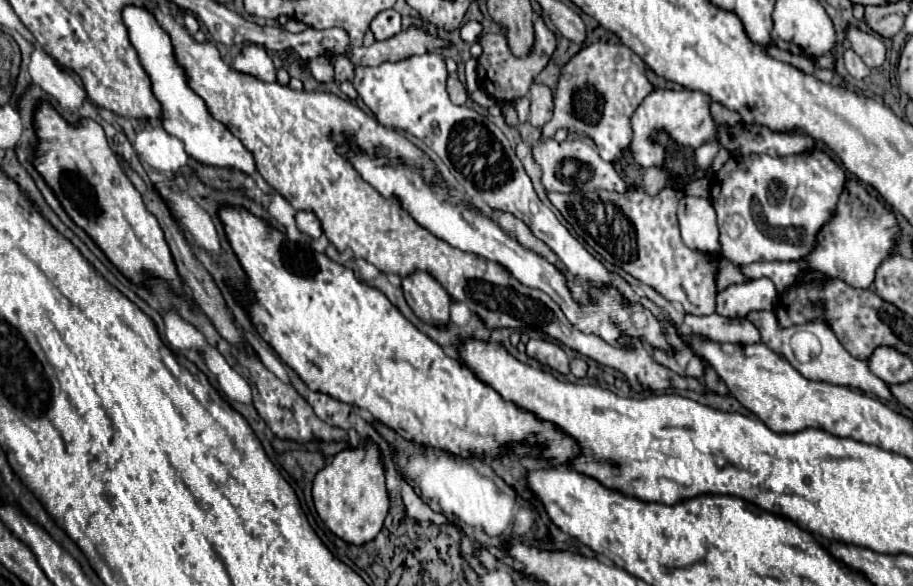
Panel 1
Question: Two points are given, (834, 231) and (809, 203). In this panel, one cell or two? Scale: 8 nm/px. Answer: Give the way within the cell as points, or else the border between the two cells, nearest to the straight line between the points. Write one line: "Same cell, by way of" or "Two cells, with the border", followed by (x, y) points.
Two cells, with the border (755, 262), (798, 262), (807, 258), (817, 247), (819, 232), (836, 216), (837, 204), (847, 181)

